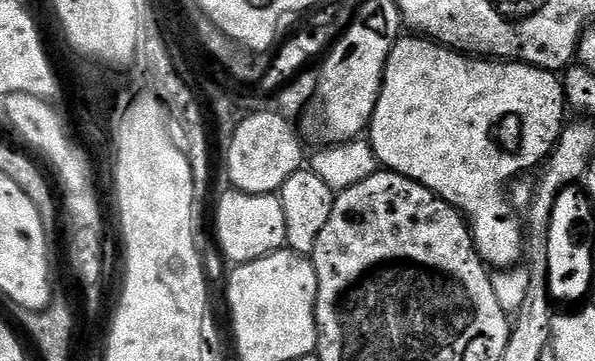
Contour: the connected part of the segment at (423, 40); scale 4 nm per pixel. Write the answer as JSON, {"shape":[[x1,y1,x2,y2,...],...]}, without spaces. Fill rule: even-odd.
{"shape":[[410,36,414,38,399,37,397,44,386,61,386,71,382,77,382,91,378,97,378,103,374,109,374,115,368,127,368,141,374,150,374,157,387,170,411,178,419,182,424,188,428,188,437,198,443,198,446,203,461,212,470,228,470,235,474,238,474,249,478,251,482,261,487,267,501,272,517,267,524,258,524,226,514,213,515,207,508,197,508,187,525,170,533,166,541,167,550,157,550,151,558,145,558,138,562,134,562,127,568,118,566,105,566,93,562,87,562,78,553,70,541,70,539,66,527,66,525,62,511,62,509,60,491,60,481,56,459,54,448,46,441,46,438,42,431,42,425,36]]}

